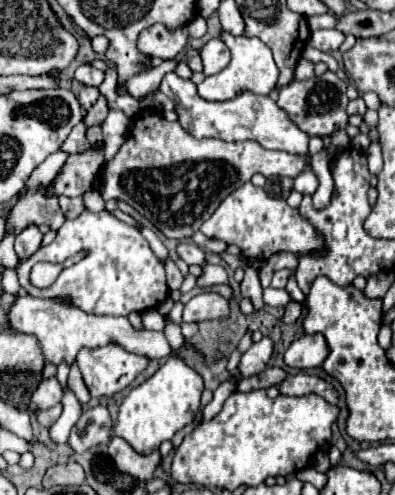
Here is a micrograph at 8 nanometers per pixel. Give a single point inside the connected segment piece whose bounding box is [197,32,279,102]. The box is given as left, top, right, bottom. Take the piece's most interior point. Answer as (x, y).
(251, 68)

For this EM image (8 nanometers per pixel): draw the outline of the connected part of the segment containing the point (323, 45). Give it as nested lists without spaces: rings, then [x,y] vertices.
[[[315,30],[309,36],[309,46],[321,50],[321,52],[333,52],[337,50],[345,40],[345,34],[337,32],[337,30]]]

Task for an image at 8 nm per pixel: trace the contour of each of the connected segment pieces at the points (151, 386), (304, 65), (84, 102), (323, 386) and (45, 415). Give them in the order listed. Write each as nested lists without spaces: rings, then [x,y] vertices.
[[[171,356],[151,378],[135,386],[121,402],[113,434],[129,442],[139,454],[149,454],[161,442],[171,440],[175,432],[193,422],[203,394],[203,378],[187,366],[181,356]]]
[[[301,58],[301,60],[297,62],[297,68],[295,68],[295,78],[297,78],[297,80],[307,80],[307,78],[313,78],[313,76],[315,76],[315,74],[313,74],[313,62]]]
[[[83,86],[83,90],[79,92],[77,98],[79,98],[81,106],[85,110],[89,110],[97,102],[97,98],[99,98],[99,88],[95,88],[95,86]]]
[[[305,372],[287,376],[281,386],[279,386],[281,394],[285,396],[305,396],[305,394],[317,394],[321,398],[325,398],[329,404],[337,404],[337,392],[319,376],[311,376]]]
[[[57,404],[57,406],[53,406],[53,408],[45,410],[45,412],[37,412],[37,420],[43,426],[51,426],[59,418],[59,414],[61,414],[61,404]]]

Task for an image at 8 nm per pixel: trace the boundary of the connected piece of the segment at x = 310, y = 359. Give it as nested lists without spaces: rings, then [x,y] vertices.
[[[311,334],[311,336],[301,336],[299,340],[295,340],[287,348],[283,360],[291,368],[309,370],[309,368],[321,366],[325,356],[327,356],[325,338],[321,334]]]

